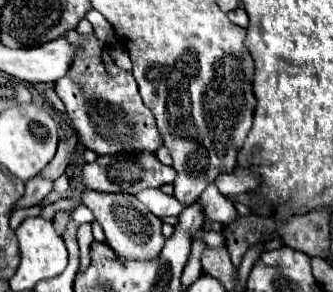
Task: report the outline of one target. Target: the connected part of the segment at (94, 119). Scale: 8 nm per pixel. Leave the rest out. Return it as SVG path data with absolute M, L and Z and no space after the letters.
M68 31L66 39L76 47L76 59L68 73L56 81L54 89L62 99L76 133L82 137L82 145L96 155L116 155L122 151L156 153L164 147L156 119L140 99L134 75L114 63L108 43L96 35L82 37L78 31Z

